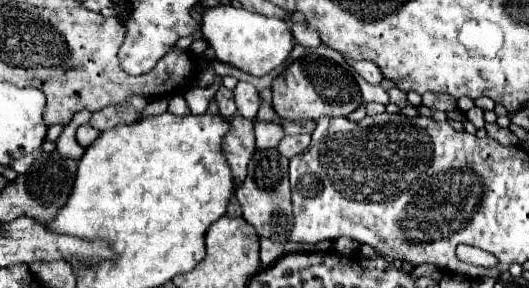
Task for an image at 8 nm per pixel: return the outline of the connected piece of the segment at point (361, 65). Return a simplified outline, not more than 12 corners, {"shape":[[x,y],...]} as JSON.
{"shape":[[342,55],[368,83],[380,83],[384,77],[370,61],[356,61]]}

